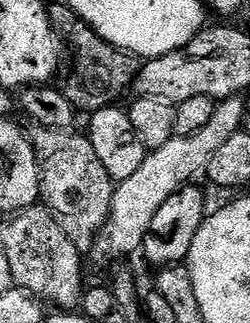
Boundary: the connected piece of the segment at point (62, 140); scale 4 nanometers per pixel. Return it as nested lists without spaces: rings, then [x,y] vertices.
[[[40,126],[34,127],[34,132],[31,132],[31,139],[33,141],[33,148],[37,152],[37,162],[41,166],[41,195],[40,199],[43,201],[44,207],[50,208],[54,216],[57,217],[59,226],[63,226],[63,230],[67,230],[67,234],[72,238],[77,245],[86,246],[97,236],[97,231],[99,233],[106,227],[109,223],[109,212],[112,210],[112,198],[113,191],[115,189],[115,182],[107,174],[107,170],[103,170],[103,162],[99,162],[99,158],[95,155],[95,146],[91,146],[88,135],[82,134],[81,136],[77,133],[77,130],[70,130],[67,128],[43,128]]]

